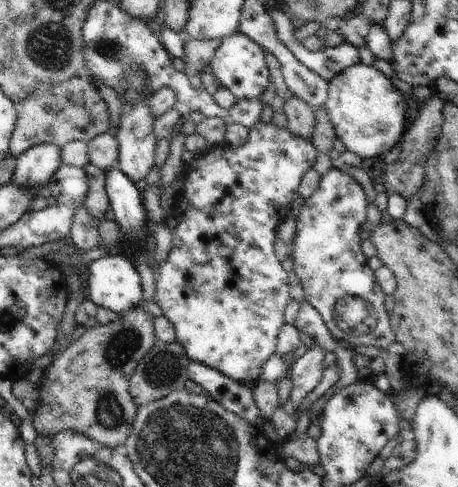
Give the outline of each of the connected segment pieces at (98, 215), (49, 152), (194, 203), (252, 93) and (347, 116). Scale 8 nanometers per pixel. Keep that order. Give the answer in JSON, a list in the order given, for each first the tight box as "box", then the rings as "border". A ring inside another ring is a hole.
[{"box":[84,163,110,222],"border":[[[90,163],[84,167],[84,170],[88,178],[88,196],[84,205],[97,222],[103,221],[110,213],[110,202],[108,202],[105,188],[106,172]]]},{"box":[12,144,62,186],"border":[[[38,144],[18,159],[12,181],[18,186],[48,185],[52,174],[62,165],[62,148],[56,144]]]},{"box":[154,121,317,385],"border":[[[260,121],[250,128],[248,140],[239,148],[221,145],[190,161],[184,186],[181,188],[172,210],[176,221],[178,221],[176,231],[171,232],[172,251],[166,256],[166,260],[162,260],[160,266],[156,267],[156,292],[154,296],[154,302],[160,306],[163,316],[166,316],[172,322],[176,341],[184,348],[190,361],[197,361],[210,366],[210,368],[220,370],[220,373],[224,374],[224,376],[232,378],[236,382],[242,382],[242,384],[254,385],[259,381],[266,362],[276,353],[278,334],[285,324],[285,309],[293,296],[290,293],[288,273],[276,259],[274,240],[276,239],[278,226],[288,216],[290,204],[300,197],[300,182],[304,174],[313,167],[316,159],[317,150],[312,145],[311,140],[295,136],[288,130],[285,123],[271,121],[266,124],[266,122]]]},{"box":[207,31,270,100],"border":[[[239,31],[224,38],[224,42],[218,46],[212,61],[208,64],[207,70],[218,79],[222,87],[228,88],[236,96],[236,100],[260,99],[266,86],[270,84],[270,70],[262,46]]]},{"box":[325,62,408,159],"border":[[[362,62],[342,70],[336,74],[328,84],[328,99],[325,110],[332,126],[334,126],[336,137],[344,143],[347,151],[358,154],[362,159],[372,157],[382,157],[403,140],[406,131],[406,112],[408,112],[408,102],[402,96],[400,90],[394,86],[394,82],[388,76],[382,74],[374,66],[365,66]]]}]

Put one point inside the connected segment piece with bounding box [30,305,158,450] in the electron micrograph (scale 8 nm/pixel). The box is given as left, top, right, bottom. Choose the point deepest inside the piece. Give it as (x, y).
(86, 388)

